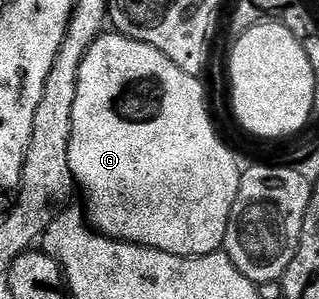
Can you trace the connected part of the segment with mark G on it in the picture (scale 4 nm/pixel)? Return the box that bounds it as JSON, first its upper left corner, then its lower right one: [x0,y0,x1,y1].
[69,30,242,256]

